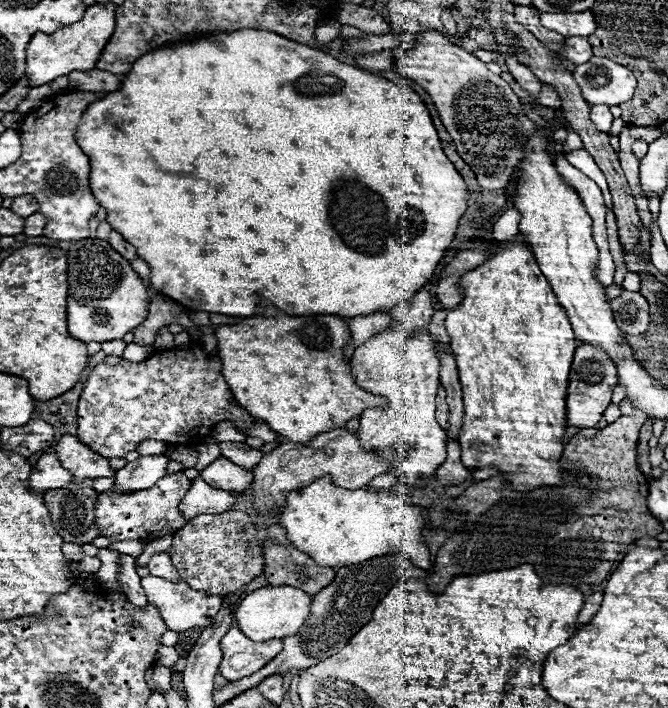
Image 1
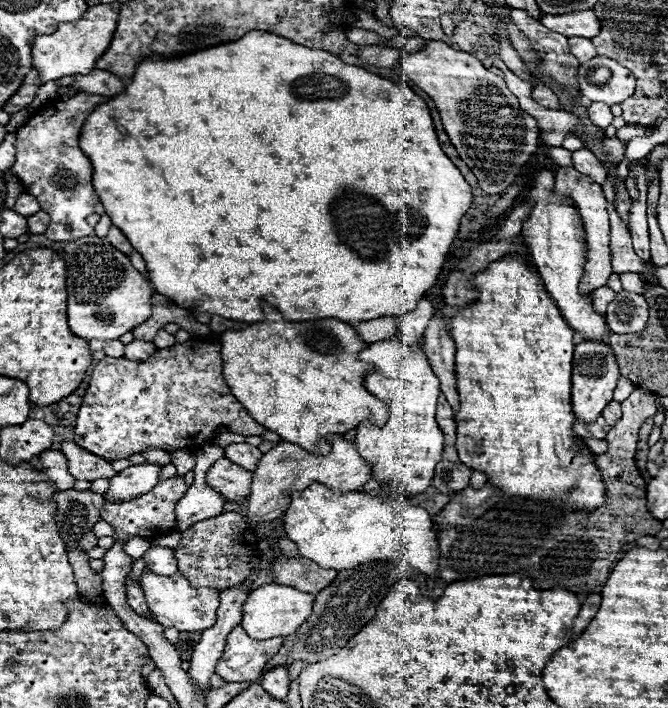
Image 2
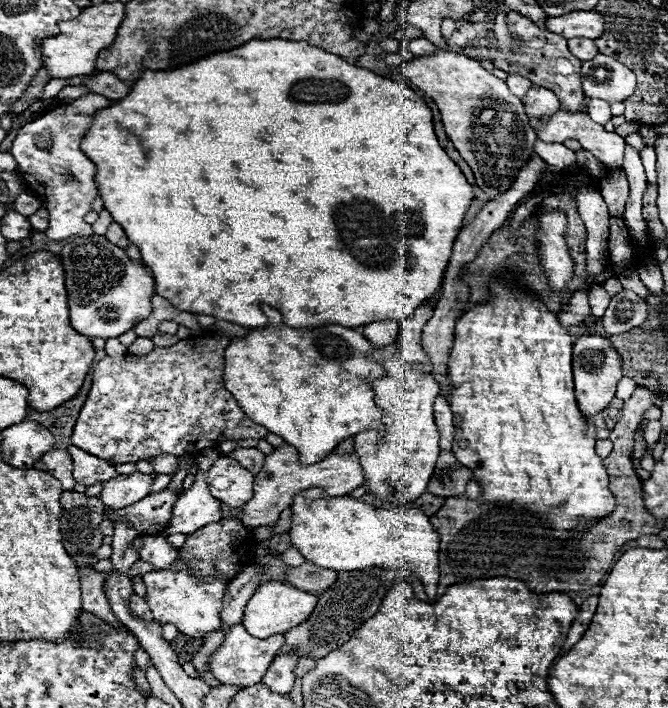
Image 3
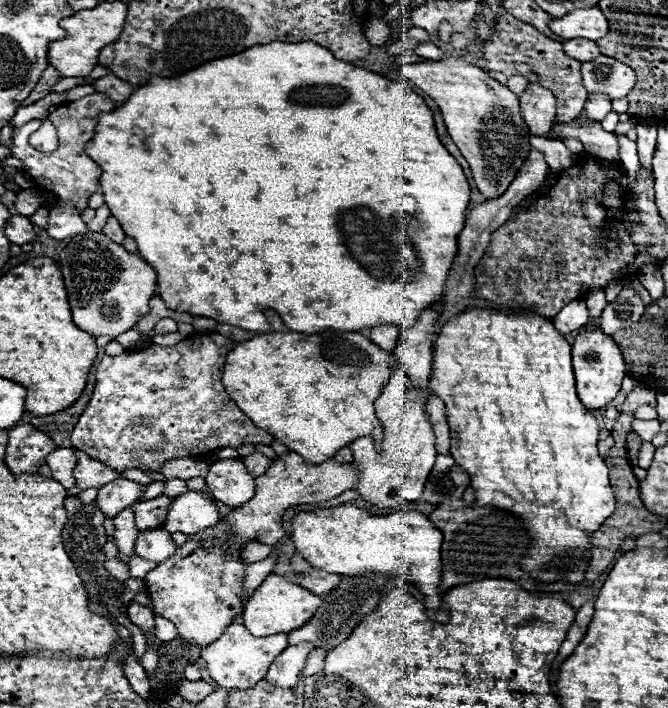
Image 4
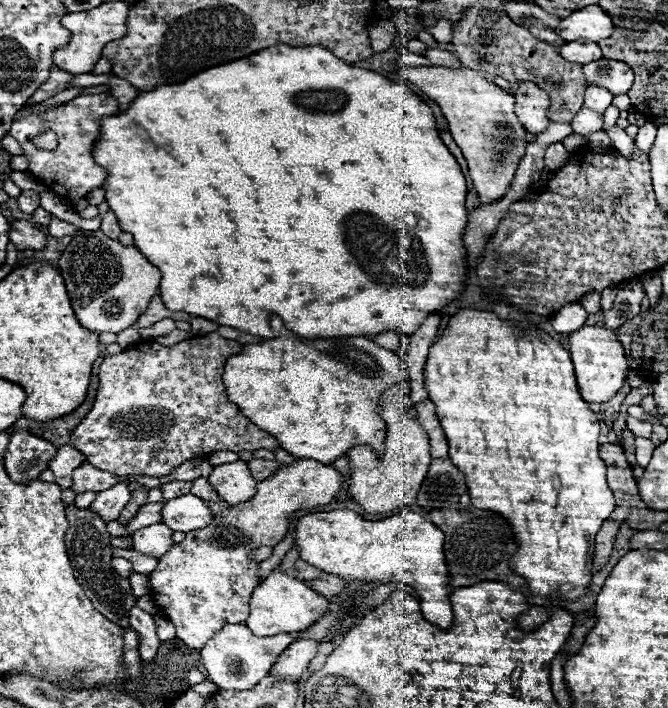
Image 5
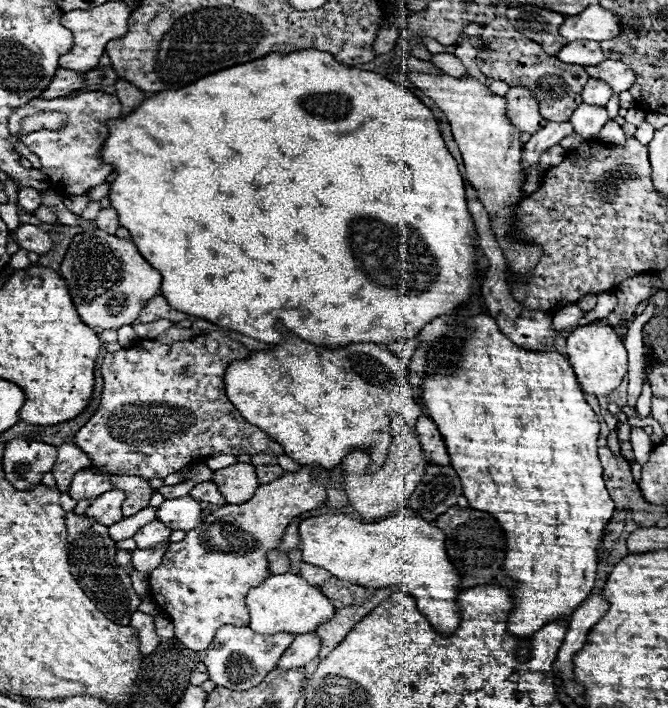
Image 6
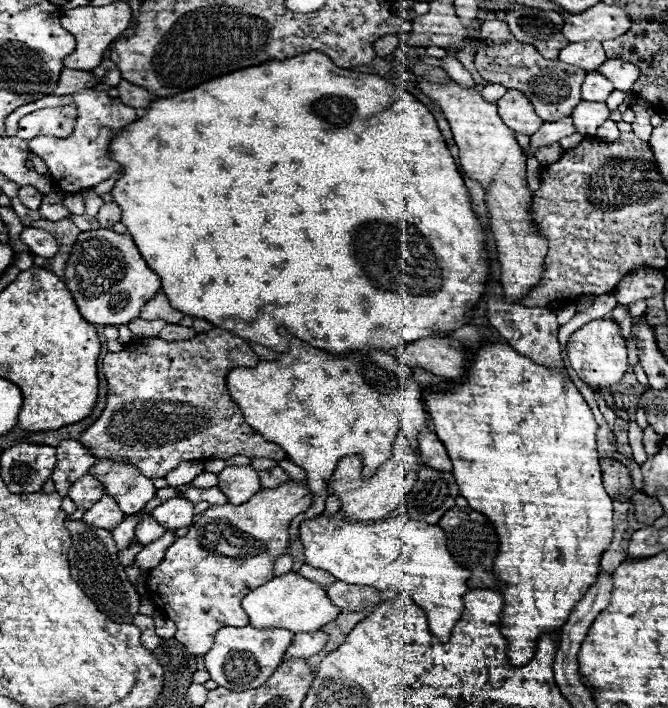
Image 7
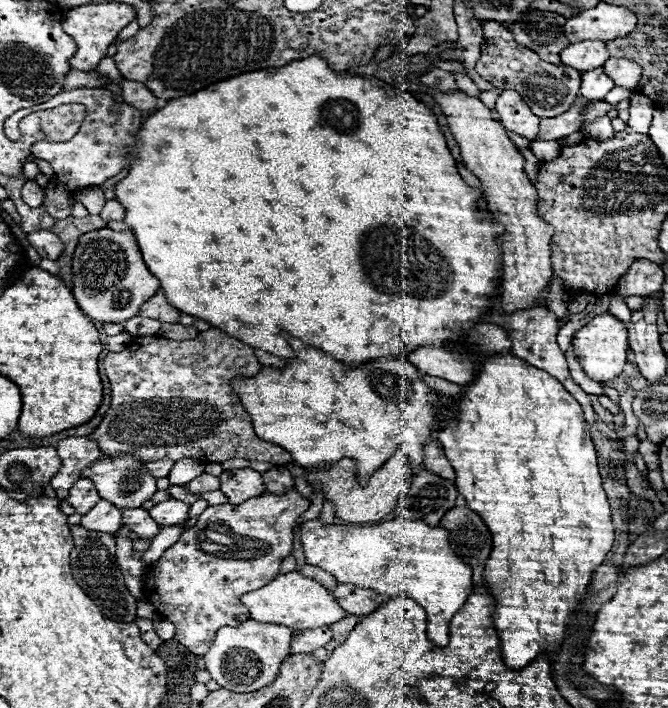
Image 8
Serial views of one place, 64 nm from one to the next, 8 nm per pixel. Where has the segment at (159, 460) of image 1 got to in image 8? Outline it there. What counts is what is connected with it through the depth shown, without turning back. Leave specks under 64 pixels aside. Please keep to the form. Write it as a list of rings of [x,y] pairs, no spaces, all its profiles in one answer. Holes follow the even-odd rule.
[[[100,500],[88,514],[82,516],[80,524],[92,532],[116,534],[122,526],[122,510],[108,500]]]

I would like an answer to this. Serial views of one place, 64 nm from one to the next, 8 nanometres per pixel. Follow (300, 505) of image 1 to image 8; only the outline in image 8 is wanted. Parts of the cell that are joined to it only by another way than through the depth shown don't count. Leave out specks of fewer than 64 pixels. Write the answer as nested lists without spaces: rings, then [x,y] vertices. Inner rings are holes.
[[[404,518],[377,523],[374,526],[367,524],[326,526],[320,520],[310,520],[302,524],[300,538],[308,564],[334,574],[336,580],[342,584],[368,588],[388,598],[398,598],[398,596],[412,598],[428,614],[428,630],[426,630],[428,638],[440,648],[448,644],[448,624],[452,616],[462,608],[466,598],[472,594],[474,584],[472,584],[472,568],[450,548],[448,534],[444,532],[444,528],[430,528],[428,524],[418,524]]]

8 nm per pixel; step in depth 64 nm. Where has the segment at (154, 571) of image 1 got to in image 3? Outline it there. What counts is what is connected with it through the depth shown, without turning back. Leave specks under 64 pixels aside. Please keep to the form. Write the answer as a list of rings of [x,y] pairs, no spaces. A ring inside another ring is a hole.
[[[154,534],[154,536],[142,536],[142,548],[140,548],[140,560],[154,564],[156,570],[166,568],[174,564],[178,558],[178,548],[174,548],[168,542],[166,534]]]

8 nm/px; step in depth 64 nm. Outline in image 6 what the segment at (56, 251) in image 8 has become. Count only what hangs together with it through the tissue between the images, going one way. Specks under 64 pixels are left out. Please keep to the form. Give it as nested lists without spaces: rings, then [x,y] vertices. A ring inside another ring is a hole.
[[[20,224],[20,228],[14,232],[16,242],[20,248],[36,254],[48,254],[52,250],[52,238],[48,232],[44,232],[38,226],[32,224]]]

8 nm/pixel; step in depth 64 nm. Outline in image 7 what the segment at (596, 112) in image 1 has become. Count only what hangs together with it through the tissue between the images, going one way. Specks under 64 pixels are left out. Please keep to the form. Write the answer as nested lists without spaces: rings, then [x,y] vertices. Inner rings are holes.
[[[588,72],[586,80],[582,84],[582,100],[588,102],[604,102],[610,92],[614,90],[614,86],[610,84],[610,80],[606,80],[606,76],[602,76],[600,72]]]

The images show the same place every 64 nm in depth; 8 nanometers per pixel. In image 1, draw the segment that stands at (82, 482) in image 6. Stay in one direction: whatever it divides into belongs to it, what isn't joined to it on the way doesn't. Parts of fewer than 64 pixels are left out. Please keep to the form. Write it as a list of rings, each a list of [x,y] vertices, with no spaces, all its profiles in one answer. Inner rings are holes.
[[[62,436],[62,440],[56,446],[56,454],[60,456],[62,466],[70,470],[76,480],[114,476],[114,470],[110,468],[108,460],[92,452],[76,436]]]

